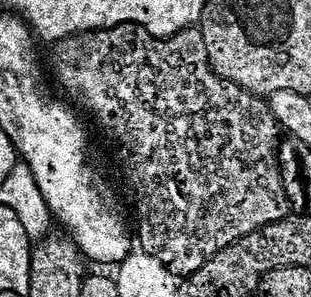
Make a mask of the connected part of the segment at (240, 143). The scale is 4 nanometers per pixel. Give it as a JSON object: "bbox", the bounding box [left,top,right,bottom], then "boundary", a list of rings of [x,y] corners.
{"bbox":[53,25,291,279],"boundary":[[[117,25],[114,29],[93,29],[90,33],[76,33],[64,37],[62,41],[56,42],[54,49],[57,49],[53,53],[53,65],[57,68],[58,83],[97,120],[98,127],[105,132],[106,139],[113,144],[113,149],[117,152],[117,161],[121,164],[121,173],[125,176],[130,191],[137,196],[135,233],[139,238],[140,248],[155,259],[159,259],[159,263],[167,266],[178,279],[187,278],[195,271],[199,271],[216,253],[231,247],[244,236],[290,216],[291,208],[284,191],[281,164],[278,161],[283,130],[269,109],[266,98],[249,93],[243,87],[223,79],[210,67],[207,47],[200,28],[190,27],[173,37],[153,37],[139,25]]]}

